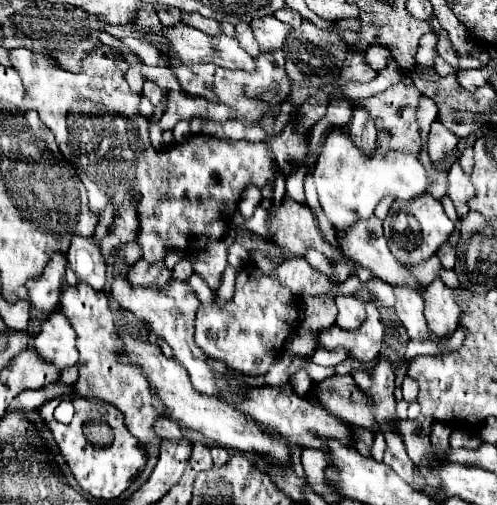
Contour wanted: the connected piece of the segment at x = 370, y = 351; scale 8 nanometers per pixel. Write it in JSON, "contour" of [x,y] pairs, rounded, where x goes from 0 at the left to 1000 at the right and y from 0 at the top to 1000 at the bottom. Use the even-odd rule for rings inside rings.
{"contour":[[[742,598],[738,602],[738,634],[722,653],[686,653],[682,646],[666,646],[646,657],[646,681],[654,689],[690,685],[706,697],[706,709],[726,717],[746,717],[767,697],[775,669],[775,646],[763,626],[763,610]]]}

